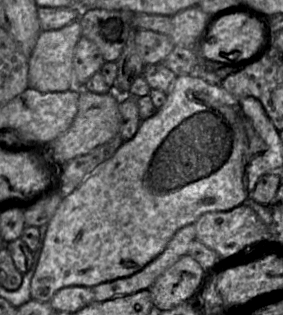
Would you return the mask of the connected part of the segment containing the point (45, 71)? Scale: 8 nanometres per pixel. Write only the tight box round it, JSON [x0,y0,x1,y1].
[28,20,83,93]

